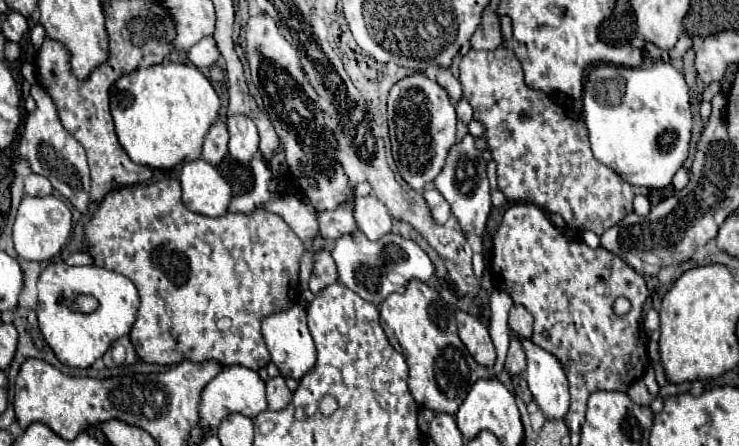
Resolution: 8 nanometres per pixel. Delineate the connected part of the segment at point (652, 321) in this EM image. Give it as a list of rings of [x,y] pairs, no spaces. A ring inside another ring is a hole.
[[[655,309],[645,315],[645,331],[651,341],[659,341],[659,313]]]

